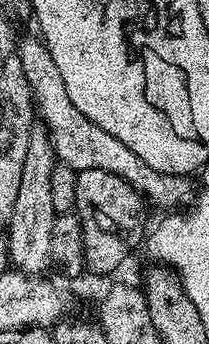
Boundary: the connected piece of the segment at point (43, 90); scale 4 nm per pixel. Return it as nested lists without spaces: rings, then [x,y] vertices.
[[[20,38],[18,40],[17,46],[21,57],[21,69],[25,69],[27,83],[31,86],[33,99],[37,104],[38,118],[39,115],[43,118],[41,120],[42,126],[45,128],[47,136],[51,138],[51,144],[55,146],[56,160],[64,167],[72,167],[76,173],[85,169],[105,169],[105,173],[113,173],[117,177],[129,181],[129,185],[133,185],[133,189],[137,189],[137,193],[141,193],[152,208],[186,208],[193,199],[193,190],[191,191],[192,180],[185,175],[157,173],[157,169],[149,169],[149,165],[145,165],[145,161],[141,161],[141,157],[137,157],[137,153],[133,153],[133,149],[128,149],[122,141],[117,141],[117,137],[113,137],[113,133],[105,133],[105,129],[101,129],[101,125],[93,125],[93,121],[89,121],[89,117],[85,117],[85,113],[81,113],[81,109],[77,109],[77,105],[73,105],[73,101],[69,101],[69,92],[65,90],[65,81],[61,81],[61,72],[58,71],[57,64],[54,63],[49,49],[43,44],[42,38],[34,38]]]

